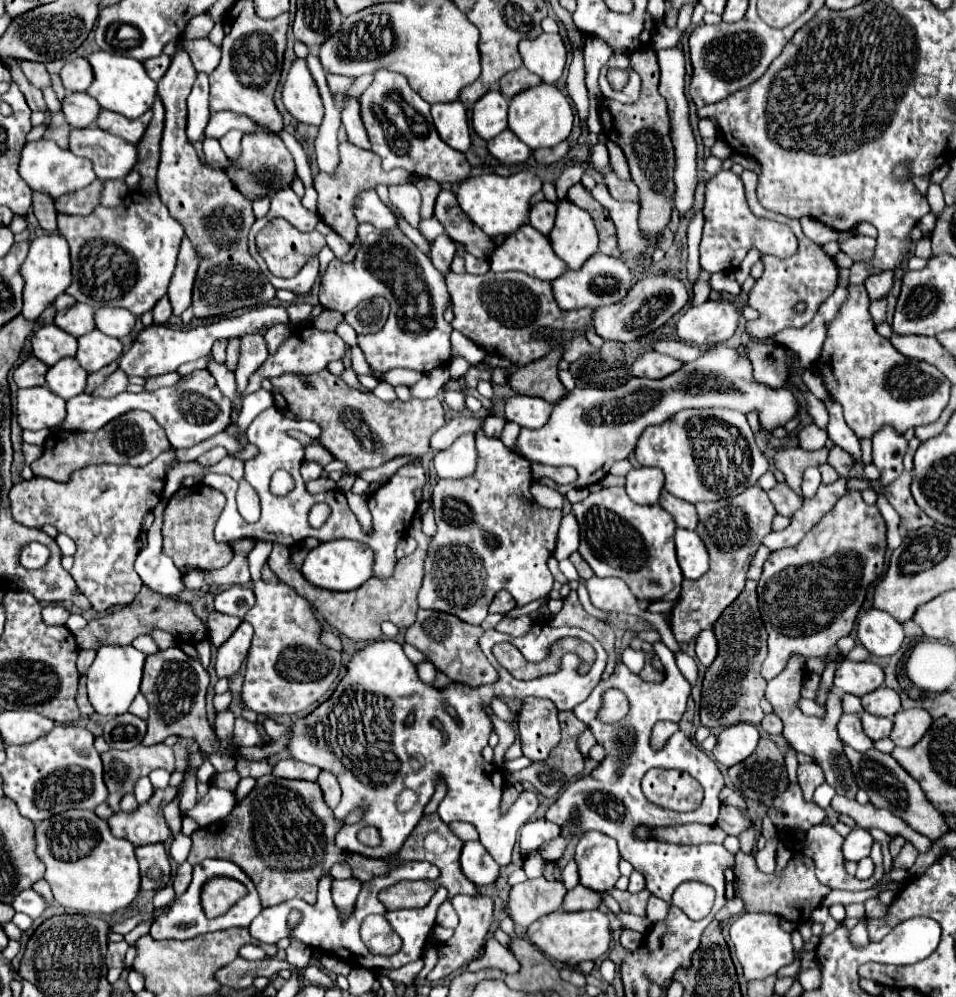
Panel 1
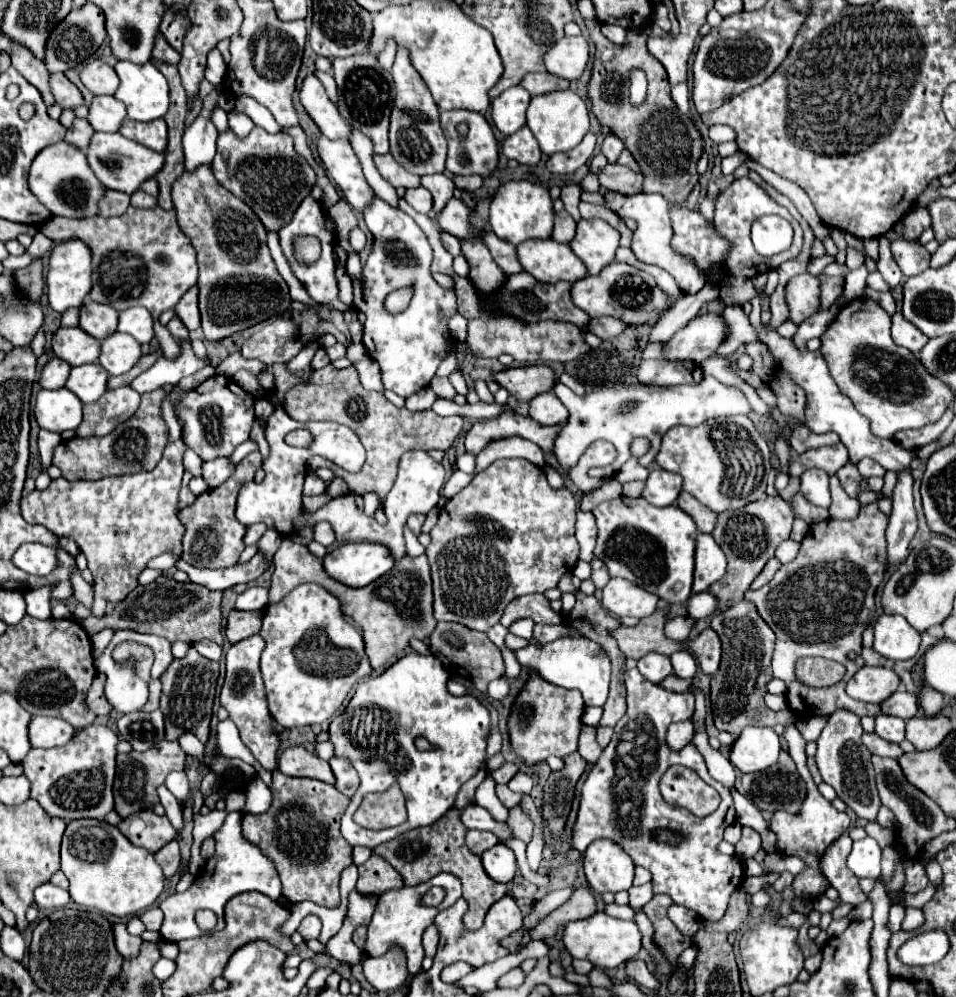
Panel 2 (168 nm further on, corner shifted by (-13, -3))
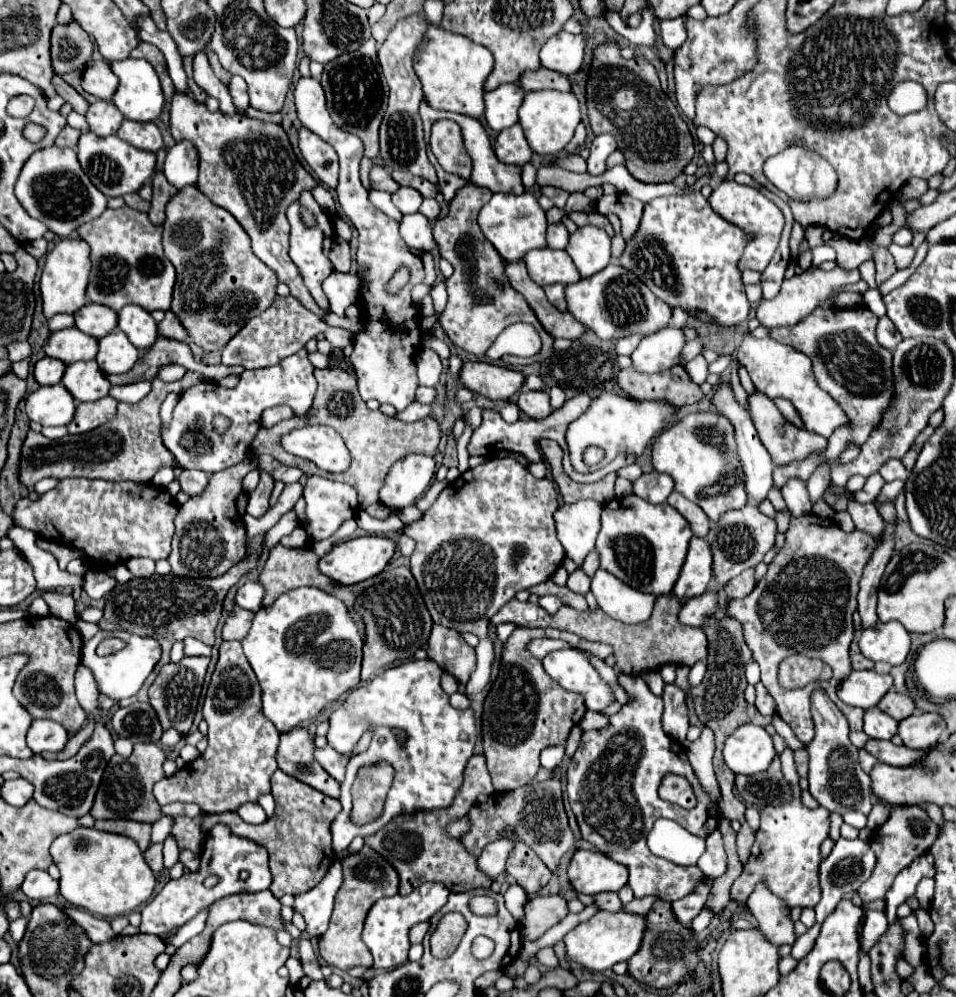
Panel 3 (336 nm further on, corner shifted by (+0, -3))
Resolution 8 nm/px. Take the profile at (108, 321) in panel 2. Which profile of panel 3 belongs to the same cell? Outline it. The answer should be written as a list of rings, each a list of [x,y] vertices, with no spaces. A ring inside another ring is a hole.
[[[95,302],[83,304],[73,316],[75,316],[75,326],[81,332],[85,332],[97,340],[107,336],[117,326],[117,312],[113,312],[111,308],[105,308],[105,306],[97,306]]]

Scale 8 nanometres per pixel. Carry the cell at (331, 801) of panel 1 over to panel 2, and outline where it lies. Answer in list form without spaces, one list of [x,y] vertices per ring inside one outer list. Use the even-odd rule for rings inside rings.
[[[338,756],[330,758],[330,766],[332,766],[332,772],[336,776],[336,788],[342,794],[346,794],[348,798],[352,798],[358,784],[360,784],[358,772],[354,770],[354,766],[350,766],[350,762],[344,762],[344,758],[338,758]]]

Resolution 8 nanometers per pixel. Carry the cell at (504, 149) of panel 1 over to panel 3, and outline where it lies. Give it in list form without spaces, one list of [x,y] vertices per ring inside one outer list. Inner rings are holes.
[[[513,124],[499,132],[495,140],[495,154],[501,162],[515,164],[515,166],[523,166],[531,160],[533,150],[529,148],[519,124]]]

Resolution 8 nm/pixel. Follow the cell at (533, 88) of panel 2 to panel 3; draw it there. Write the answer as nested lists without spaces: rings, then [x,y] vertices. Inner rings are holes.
[[[539,68],[535,72],[525,72],[521,74],[519,78],[519,84],[525,92],[531,92],[531,90],[561,90],[561,92],[569,92],[571,90],[571,84],[569,84],[569,78],[565,74],[557,74],[553,70],[545,70],[545,68]]]

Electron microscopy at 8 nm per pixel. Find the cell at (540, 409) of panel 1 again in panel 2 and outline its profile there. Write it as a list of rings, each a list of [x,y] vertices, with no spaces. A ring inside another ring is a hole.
[[[550,390],[530,400],[530,416],[542,426],[564,424],[568,418],[566,406],[558,400],[558,396]]]

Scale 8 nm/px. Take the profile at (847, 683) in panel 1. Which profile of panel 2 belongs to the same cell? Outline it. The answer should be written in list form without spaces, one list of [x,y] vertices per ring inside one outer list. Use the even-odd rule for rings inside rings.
[[[860,668],[852,680],[846,684],[846,692],[862,702],[882,704],[888,696],[892,696],[900,686],[900,678],[894,670],[888,668]]]

